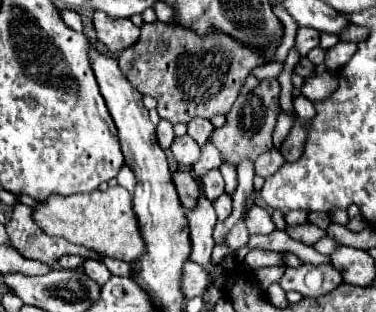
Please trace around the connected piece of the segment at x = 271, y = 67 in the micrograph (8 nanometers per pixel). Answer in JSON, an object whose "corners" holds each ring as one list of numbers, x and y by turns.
{"corners":[[279,61,279,63,267,63,265,67,257,67,253,73,255,73,257,77,265,77,265,79,277,79,277,77,281,75,281,71,283,71,283,63]]}

